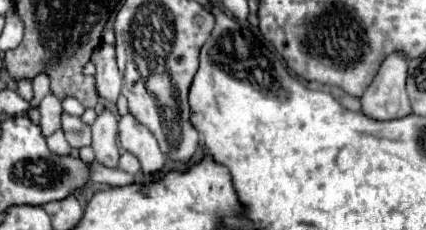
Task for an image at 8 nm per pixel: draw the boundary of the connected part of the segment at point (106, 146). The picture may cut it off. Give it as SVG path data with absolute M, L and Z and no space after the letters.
M103 109L97 115L91 129L93 129L93 149L97 161L105 167L117 167L121 157L117 145L117 115L111 113L109 109Z

